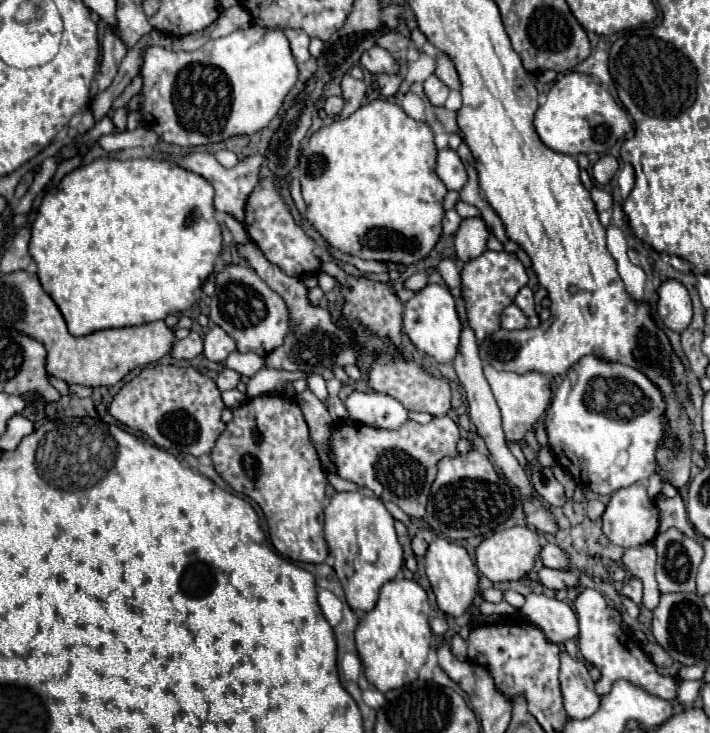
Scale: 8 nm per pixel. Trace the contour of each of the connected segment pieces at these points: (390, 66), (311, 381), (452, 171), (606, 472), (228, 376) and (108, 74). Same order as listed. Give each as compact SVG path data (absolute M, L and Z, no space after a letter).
M378 45L372 47L372 49L368 49L368 51L364 51L360 63L362 63L362 67L366 67L374 75L378 75L378 73L394 75L394 73L400 71L398 61L394 59L394 55L388 49L382 49Z
M312 375L312 377L308 377L308 389L310 389L310 391L312 391L320 401L324 401L324 399L328 397L326 381L324 381L322 375Z
M440 149L438 151L436 173L444 181L444 185L452 191L460 191L468 181L466 169L464 169L460 157L456 155L456 151L452 151L452 149Z
M582 357L558 385L552 403L544 417L544 427L548 435L548 445L552 453L558 457L560 465L568 471L574 479L580 479L592 493L596 495L610 495L622 487L630 487L632 483L648 477L656 471L654 451L660 445L662 435L662 419L664 401L660 391L648 383L646 375L640 371L622 365L622 363L606 363L598 357Z
M226 367L226 369L218 375L216 385L218 385L220 391L226 391L226 389L236 389L238 381L240 381L240 373L236 373L236 371L232 371L232 369Z
M108 27L104 33L104 39L102 39L102 63L100 63L100 71L96 75L96 83L98 83L100 91L110 87L126 51L128 49L120 41L120 37L112 31L112 27Z

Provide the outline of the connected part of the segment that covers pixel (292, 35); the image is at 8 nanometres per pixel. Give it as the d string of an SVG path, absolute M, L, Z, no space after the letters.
M286 29L284 31L288 41L290 41L290 47L292 47L292 55L298 63L304 63L310 59L310 53L308 53L308 43L310 43L310 37L300 31L300 29Z

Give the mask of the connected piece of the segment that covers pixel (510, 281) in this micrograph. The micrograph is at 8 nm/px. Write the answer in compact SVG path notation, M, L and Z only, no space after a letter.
M486 249L480 257L468 261L462 271L462 301L466 307L468 327L474 331L476 341L482 343L486 337L500 329L500 313L508 307L520 287L528 283L528 275L524 265L516 259L514 253L506 251L490 251Z

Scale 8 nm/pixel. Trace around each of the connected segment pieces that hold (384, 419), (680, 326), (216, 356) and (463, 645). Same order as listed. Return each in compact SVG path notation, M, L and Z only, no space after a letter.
M354 391L344 403L350 411L350 417L368 427L400 429L408 421L408 411L404 405L390 395Z
M666 281L658 289L658 315L666 327L680 333L692 321L692 301L680 281Z
M212 327L204 337L204 357L208 361L226 361L226 357L236 349L234 339L220 327Z
M455 634L451 639L452 653L458 657L461 661L467 660L467 643L464 641L459 634Z

